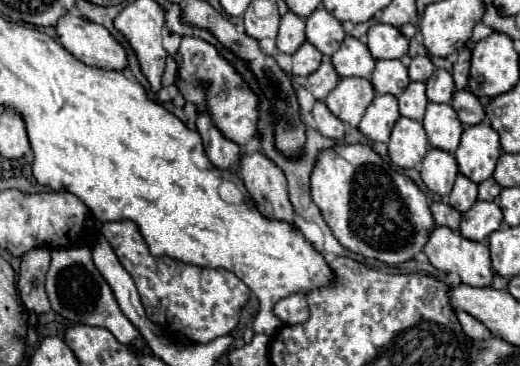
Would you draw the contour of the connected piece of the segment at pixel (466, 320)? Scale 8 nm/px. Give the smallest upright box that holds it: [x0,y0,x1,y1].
[456,310,490,340]

